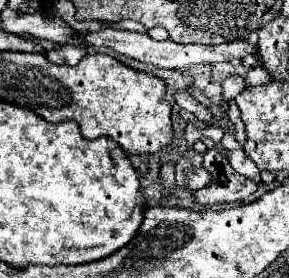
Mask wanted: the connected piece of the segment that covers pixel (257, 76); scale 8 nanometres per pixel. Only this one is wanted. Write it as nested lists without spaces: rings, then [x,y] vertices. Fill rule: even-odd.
[[[252,67],[246,75],[246,87],[252,85],[266,85],[270,81],[270,73],[264,73],[260,67]]]

